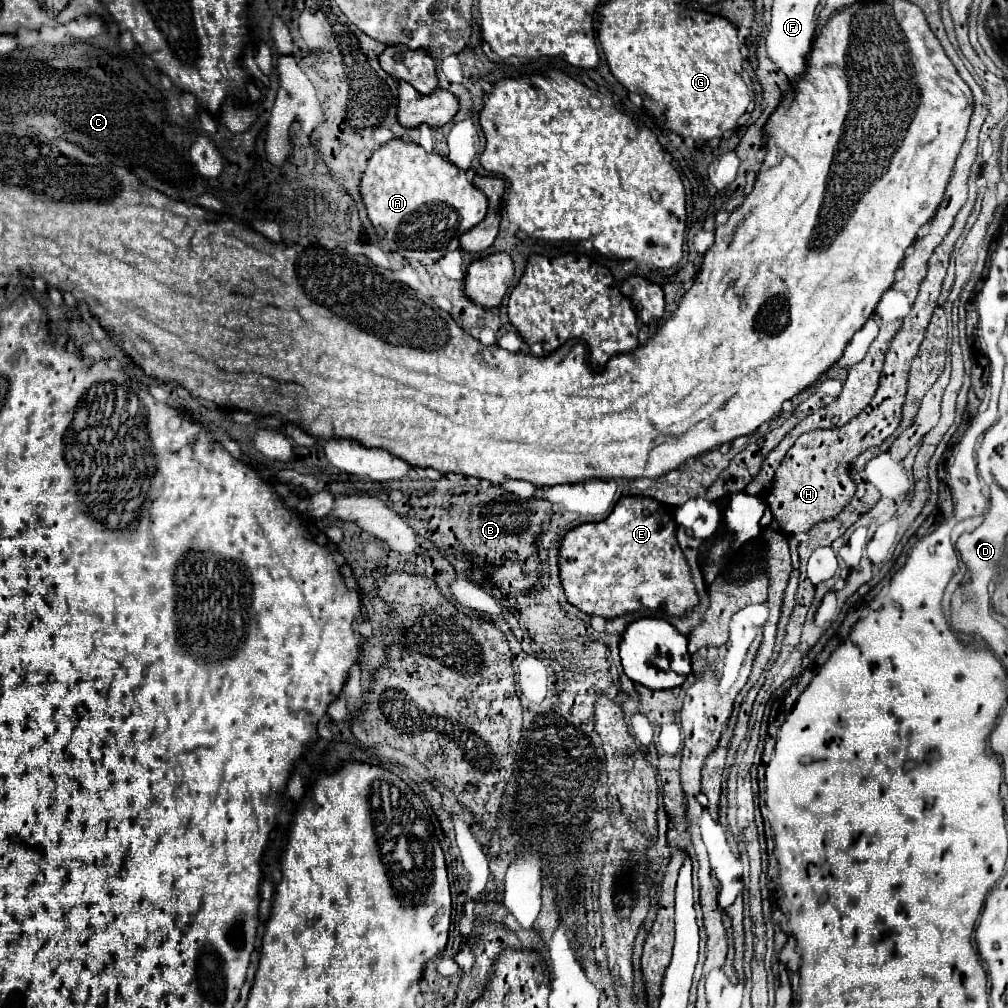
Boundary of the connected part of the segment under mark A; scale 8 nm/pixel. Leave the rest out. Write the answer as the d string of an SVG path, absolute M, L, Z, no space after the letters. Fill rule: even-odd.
M398 138L370 156L360 194L378 236L406 260L440 260L446 252L460 248L460 236L482 222L488 212L484 192L468 180L464 170L436 152L424 152L422 146Z

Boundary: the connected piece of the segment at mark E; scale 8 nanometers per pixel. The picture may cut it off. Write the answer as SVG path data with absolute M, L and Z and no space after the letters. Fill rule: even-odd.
M622 496L606 520L572 528L562 540L558 560L566 600L590 616L602 616L610 620L630 612L648 612L656 618L680 618L700 602L692 582L690 566L676 542L676 522L672 510L658 500L644 496Z

